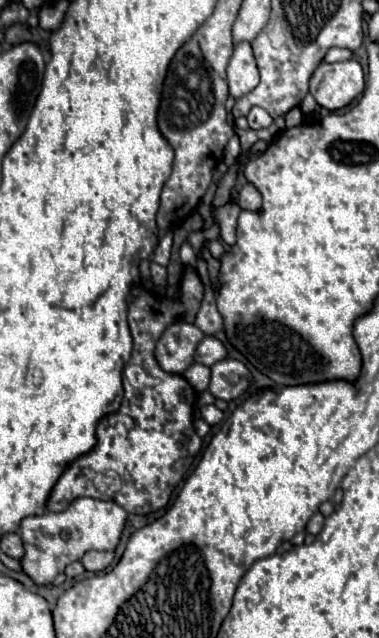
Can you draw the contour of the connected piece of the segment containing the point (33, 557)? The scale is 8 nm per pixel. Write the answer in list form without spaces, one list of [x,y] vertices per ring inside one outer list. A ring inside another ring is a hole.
[[[75,498],[63,512],[45,512],[21,522],[25,554],[19,560],[23,572],[37,584],[47,586],[67,564],[79,560],[87,550],[115,550],[127,520],[127,512],[113,500]]]

